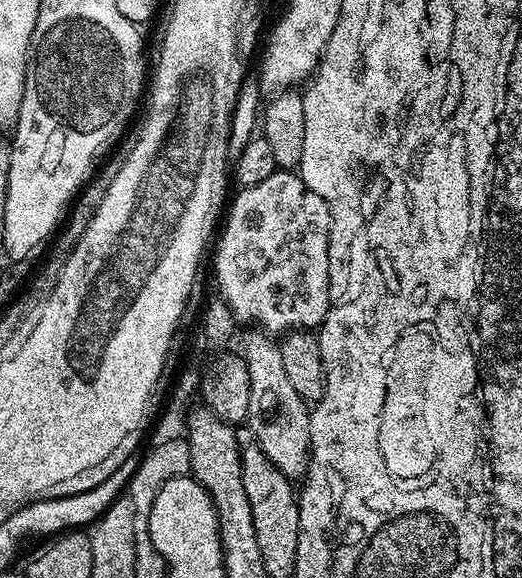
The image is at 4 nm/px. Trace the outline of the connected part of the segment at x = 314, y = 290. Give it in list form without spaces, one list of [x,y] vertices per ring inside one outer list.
[[[276,170],[269,178],[264,178],[258,185],[242,187],[229,208],[229,217],[225,220],[225,229],[221,232],[221,241],[217,244],[217,288],[216,291],[233,311],[234,321],[241,320],[245,326],[256,325],[258,329],[269,334],[288,334],[294,330],[317,330],[329,313],[329,227],[333,219],[329,213],[329,204],[315,194],[304,182],[300,175],[293,170]]]

